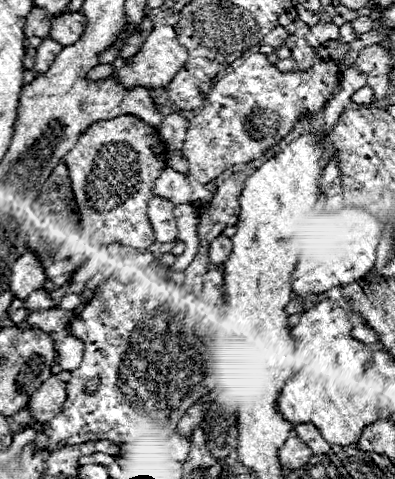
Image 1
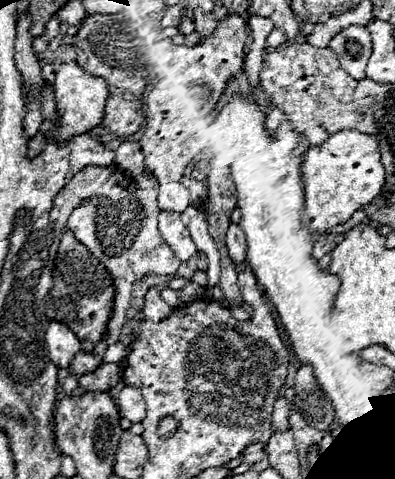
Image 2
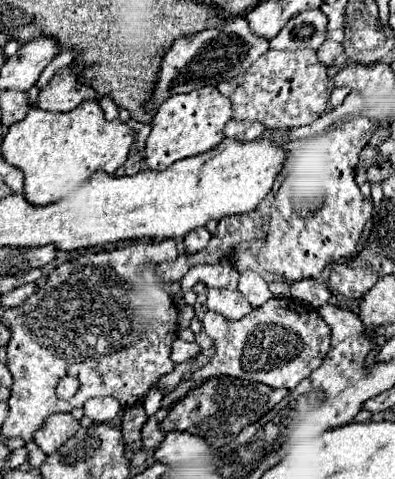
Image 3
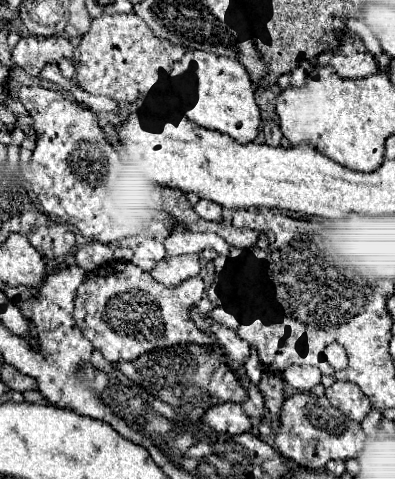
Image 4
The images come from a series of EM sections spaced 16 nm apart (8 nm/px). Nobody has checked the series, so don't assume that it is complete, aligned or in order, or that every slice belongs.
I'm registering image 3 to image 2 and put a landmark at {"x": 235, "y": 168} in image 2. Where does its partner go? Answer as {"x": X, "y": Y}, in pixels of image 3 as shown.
{"x": 244, "y": 209}

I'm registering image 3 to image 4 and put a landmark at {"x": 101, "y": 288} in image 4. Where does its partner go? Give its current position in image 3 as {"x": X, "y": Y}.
{"x": 303, "y": 323}

